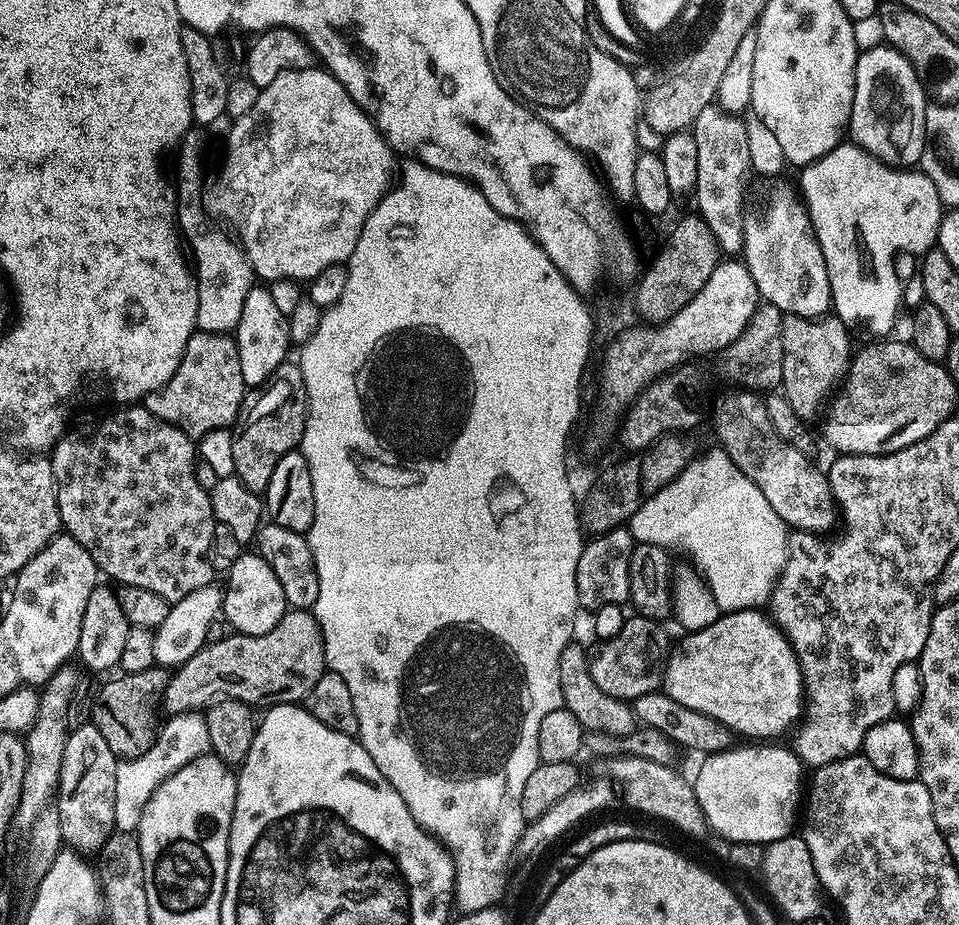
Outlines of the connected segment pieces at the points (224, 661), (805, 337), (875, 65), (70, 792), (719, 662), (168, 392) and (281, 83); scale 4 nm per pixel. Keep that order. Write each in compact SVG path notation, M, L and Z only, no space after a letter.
M289 610L282 618L282 622L278 622L278 626L270 630L270 634L258 634L257 636L228 634L225 640L215 640L205 644L199 652L193 654L186 663L179 665L169 675L162 705L165 713L175 714L200 710L221 697L240 699L251 706L295 704L303 701L304 697L310 694L314 682L318 682L318 678L322 678L322 674L326 671L324 639L320 623L308 610Z
M834 314L823 318L808 319L805 316L785 315L782 322L782 394L794 406L794 414L798 414L806 422L821 408L829 397L828 390L847 373L850 363L848 352L849 329Z
M879 46L857 55L854 98L847 126L854 143L893 168L908 170L919 165L926 142L926 110L930 100L914 66L897 48Z
M85 722L81 728L73 727L68 733L68 741L62 754L62 770L58 791L54 796L54 807L58 810L58 818L62 826L62 841L71 851L81 857L99 853L100 847L112 837L116 823L114 822L114 778L118 758L106 746L106 738L98 734L95 724Z
M744 608L740 612L721 614L714 623L697 632L688 632L672 657L663 665L662 688L674 702L682 702L690 710L698 710L718 722L722 722L733 733L744 736L780 736L788 727L801 719L804 698L804 679L800 663L784 637L784 632L763 611Z
M202 332L192 333L190 342L186 342L186 350L182 354L182 362L178 362L178 370L166 382L159 392L152 392L144 397L142 407L154 418L162 418L178 430L182 430L188 436L199 438L210 434L210 430L218 430L235 425L241 408L245 407L244 391L246 385L242 378L242 362L238 362L238 346L231 335L223 332Z
M320 66L310 68L288 68L279 72L270 82L270 86L261 88L258 94L258 102L246 110L246 114L235 117L232 129L228 132L228 157L224 160L224 169L220 172L220 196L224 201L220 204L220 212L240 223L239 243L248 255L248 261L252 263L252 271L261 281L295 280L297 282L311 282L326 266L344 264L354 254L354 246L358 246L358 234L362 234L366 218L378 206L378 202L385 196L389 188L393 187L392 167L396 160L394 150L388 145L380 129L376 127L376 121L363 108L357 106L354 98L338 82L331 71Z

